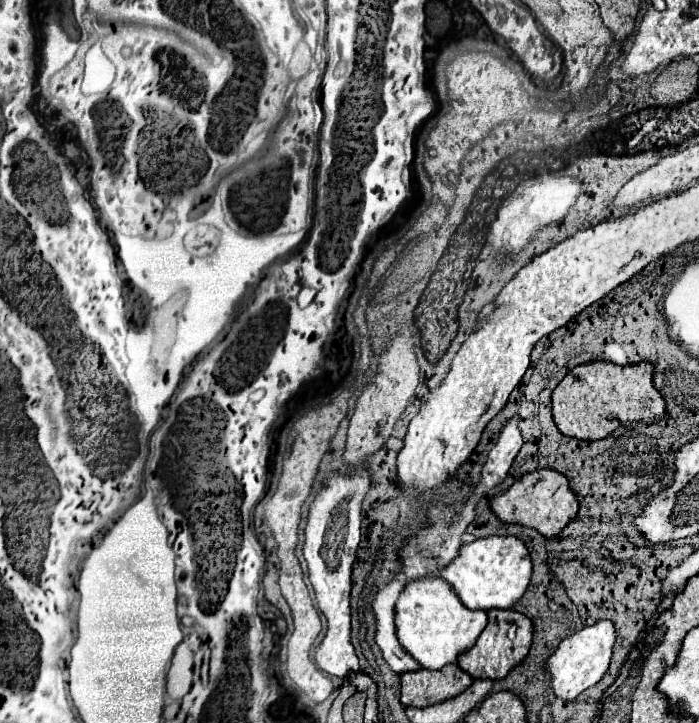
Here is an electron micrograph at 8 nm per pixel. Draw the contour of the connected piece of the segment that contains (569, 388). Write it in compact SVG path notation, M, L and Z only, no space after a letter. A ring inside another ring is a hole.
M590 361L574 367L552 391L552 417L556 427L568 437L596 441L626 421L654 421L664 417L664 399L652 385L652 371L652 363L646 361L626 367L608 361Z

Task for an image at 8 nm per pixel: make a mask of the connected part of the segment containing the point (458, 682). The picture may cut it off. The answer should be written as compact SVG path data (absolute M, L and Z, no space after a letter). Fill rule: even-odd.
M446 665L444 669L416 669L400 675L400 701L404 707L426 707L446 697L456 697L470 685L472 677L466 675L458 665Z

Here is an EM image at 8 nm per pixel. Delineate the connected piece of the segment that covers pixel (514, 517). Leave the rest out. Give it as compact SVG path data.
M534 469L532 473L526 473L518 481L514 481L512 487L492 497L490 509L504 523L518 523L536 529L544 537L554 537L562 527L570 523L570 519L574 519L578 511L578 499L570 491L570 485L566 483L566 477L562 477L562 473L554 469Z

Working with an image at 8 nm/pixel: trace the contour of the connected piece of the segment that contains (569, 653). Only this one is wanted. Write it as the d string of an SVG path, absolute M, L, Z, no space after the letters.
M598 621L562 639L556 651L544 663L544 671L550 677L550 687L554 695L564 701L574 701L584 689L596 685L608 669L614 639L616 639L616 633L610 621Z

